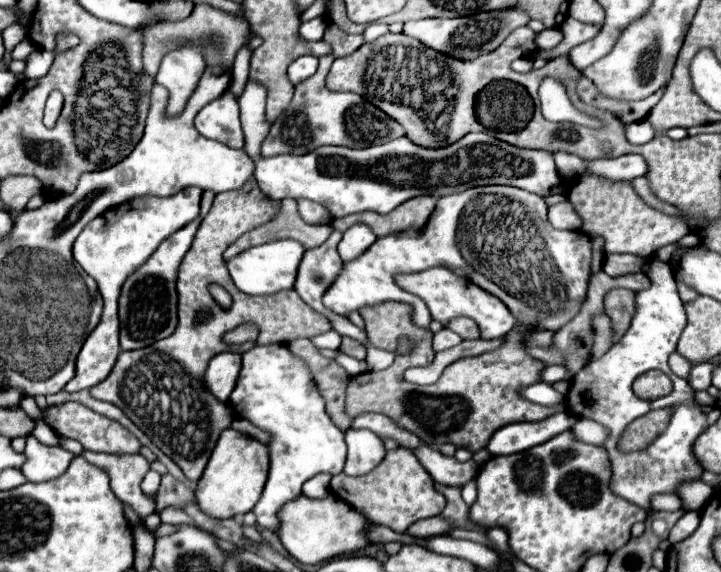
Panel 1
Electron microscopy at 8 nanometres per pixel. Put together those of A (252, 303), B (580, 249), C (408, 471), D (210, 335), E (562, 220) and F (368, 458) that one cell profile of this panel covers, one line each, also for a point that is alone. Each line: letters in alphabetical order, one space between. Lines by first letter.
A D
B
C
E
F

